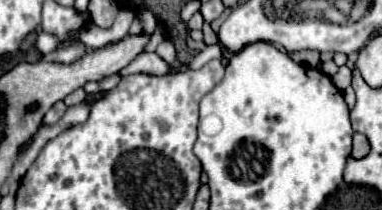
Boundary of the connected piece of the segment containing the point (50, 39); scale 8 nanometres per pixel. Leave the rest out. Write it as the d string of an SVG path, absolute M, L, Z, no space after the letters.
M38 34L38 40L36 40L36 48L42 52L42 54L50 54L52 50L56 50L58 46L62 44L62 40L58 36L52 36L52 34Z

